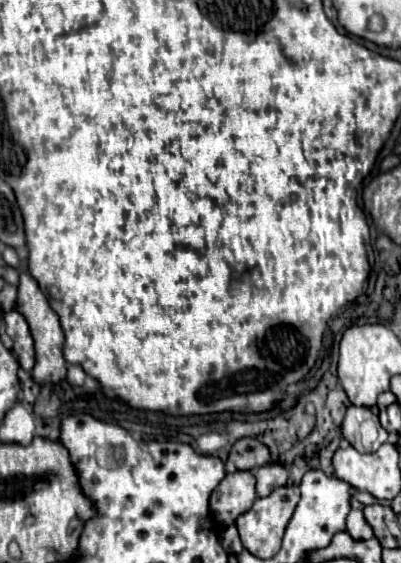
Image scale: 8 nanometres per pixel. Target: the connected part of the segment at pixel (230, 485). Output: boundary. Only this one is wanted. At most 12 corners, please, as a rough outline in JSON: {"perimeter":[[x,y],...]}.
{"perimeter":[[250,471],[226,473],[212,491],[212,519],[228,527],[256,499]]}

